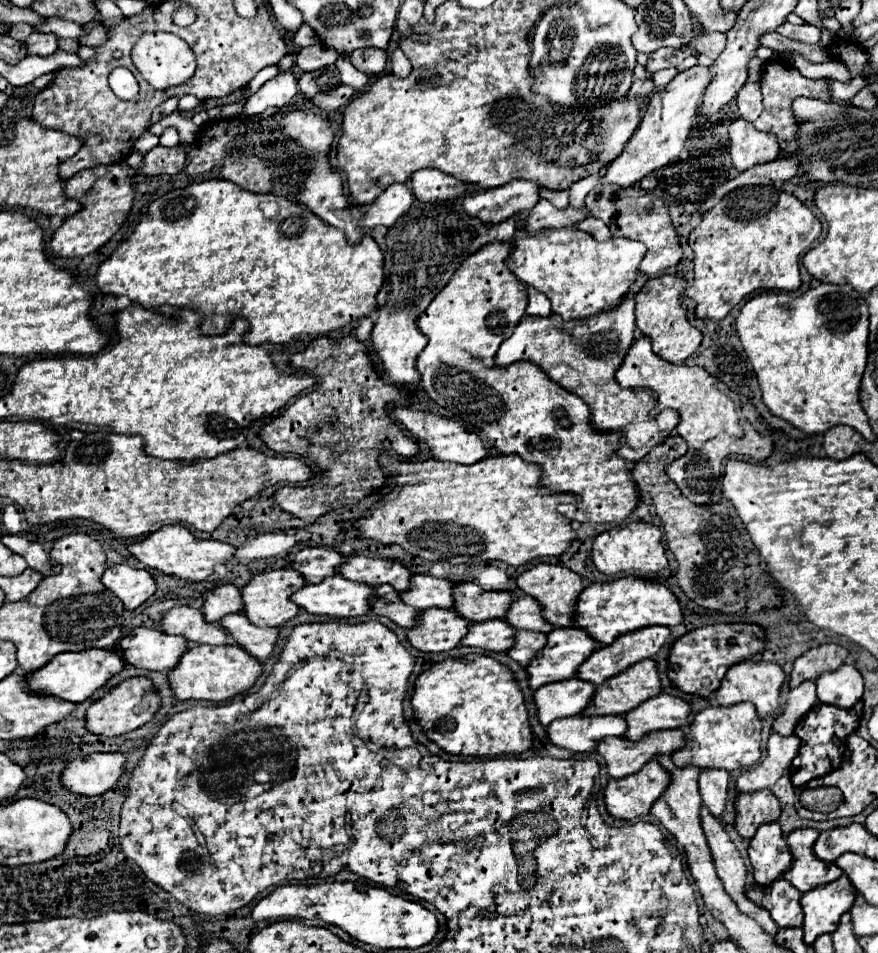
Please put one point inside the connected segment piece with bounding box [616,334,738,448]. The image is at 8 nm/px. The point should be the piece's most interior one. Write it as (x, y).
(704, 412)

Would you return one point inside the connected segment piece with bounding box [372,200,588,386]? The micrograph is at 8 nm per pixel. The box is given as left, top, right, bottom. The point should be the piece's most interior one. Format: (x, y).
(425, 246)

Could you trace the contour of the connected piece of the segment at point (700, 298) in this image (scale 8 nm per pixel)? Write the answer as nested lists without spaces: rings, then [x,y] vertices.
[[[744,186],[726,194],[722,202],[702,216],[702,222],[688,238],[694,250],[694,282],[684,294],[696,302],[696,318],[722,320],[742,298],[760,288],[798,290],[802,284],[798,258],[818,240],[820,230],[822,224],[808,206],[782,190],[778,192],[774,186]]]

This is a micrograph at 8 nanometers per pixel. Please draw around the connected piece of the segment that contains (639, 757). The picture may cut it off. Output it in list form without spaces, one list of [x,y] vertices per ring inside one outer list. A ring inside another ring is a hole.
[[[660,730],[651,732],[646,739],[640,742],[628,740],[628,738],[604,738],[596,752],[600,752],[606,760],[608,774],[612,778],[624,778],[640,772],[640,768],[650,762],[654,756],[660,754],[672,754],[680,744],[684,744],[684,732],[682,730]]]

